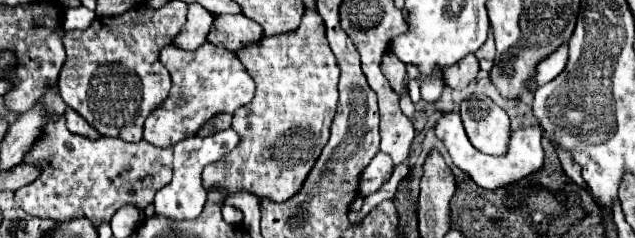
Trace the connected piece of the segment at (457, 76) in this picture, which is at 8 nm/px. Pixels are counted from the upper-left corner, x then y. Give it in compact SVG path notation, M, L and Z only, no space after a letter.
M467 55L461 59L461 63L455 63L445 71L445 81L453 89L463 89L467 87L479 73L479 61L475 55Z

